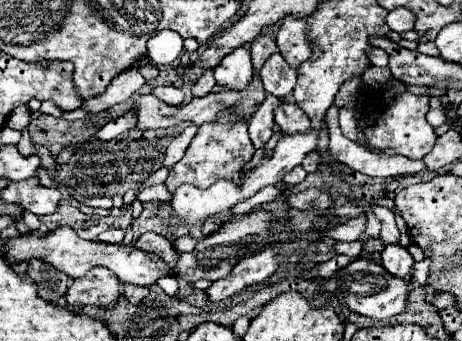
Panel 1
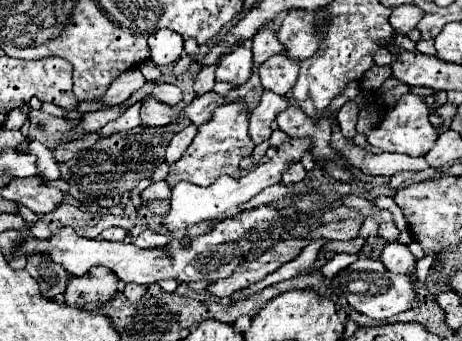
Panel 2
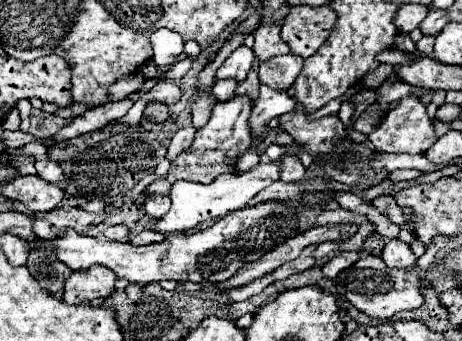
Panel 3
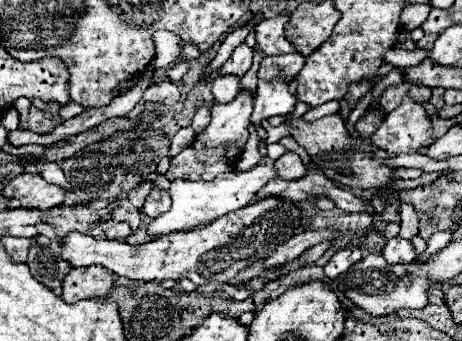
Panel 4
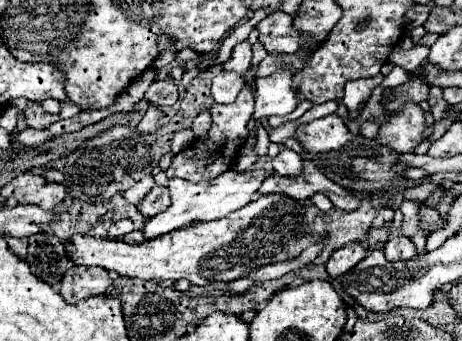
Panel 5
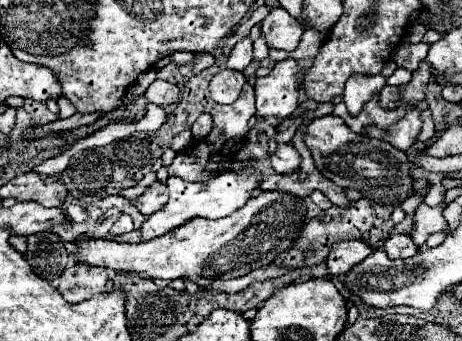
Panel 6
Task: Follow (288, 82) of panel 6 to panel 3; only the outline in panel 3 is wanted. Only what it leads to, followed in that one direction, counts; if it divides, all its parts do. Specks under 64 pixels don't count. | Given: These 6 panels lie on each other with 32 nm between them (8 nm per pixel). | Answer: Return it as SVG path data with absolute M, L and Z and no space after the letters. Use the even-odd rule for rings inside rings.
M260 86L260 98L250 114L250 132L258 142L268 136L268 122L296 106L296 100L288 92L278 92L268 86Z

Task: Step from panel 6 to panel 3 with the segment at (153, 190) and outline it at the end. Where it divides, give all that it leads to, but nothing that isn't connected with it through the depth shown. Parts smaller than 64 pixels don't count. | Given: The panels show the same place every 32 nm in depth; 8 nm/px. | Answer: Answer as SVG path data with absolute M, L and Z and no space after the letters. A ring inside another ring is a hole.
M148 196L144 202L144 208L150 216L160 218L168 212L168 196Z

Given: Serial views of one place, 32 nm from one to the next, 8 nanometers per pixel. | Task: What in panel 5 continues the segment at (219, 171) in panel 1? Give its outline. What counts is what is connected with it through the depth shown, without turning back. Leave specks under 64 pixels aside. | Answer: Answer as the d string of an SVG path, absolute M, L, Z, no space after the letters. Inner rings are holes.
M244 86L238 94L238 98L232 104L214 104L210 108L212 114L212 126L206 136L196 138L192 146L182 150L172 158L170 168L166 170L168 178L184 178L184 180L212 180L218 174L226 172L232 168L236 162L236 154L240 146L244 146L248 138L248 120L252 118L254 112L254 94L250 86Z

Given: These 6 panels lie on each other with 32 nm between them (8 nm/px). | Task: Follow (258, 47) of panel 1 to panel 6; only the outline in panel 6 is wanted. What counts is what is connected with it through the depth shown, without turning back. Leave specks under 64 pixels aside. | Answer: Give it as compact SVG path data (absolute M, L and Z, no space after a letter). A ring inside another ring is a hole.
M284 8L270 10L270 14L260 22L260 26L268 48L286 52L294 52L298 48L298 42L304 32L296 18L292 18Z

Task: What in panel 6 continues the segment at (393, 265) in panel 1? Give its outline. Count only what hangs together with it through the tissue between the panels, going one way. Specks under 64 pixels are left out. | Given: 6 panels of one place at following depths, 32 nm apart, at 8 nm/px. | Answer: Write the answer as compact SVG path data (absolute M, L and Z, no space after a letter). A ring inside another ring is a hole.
M394 234L384 242L384 252L388 254L390 260L396 260L396 258L414 256L418 252L418 248L408 234Z

